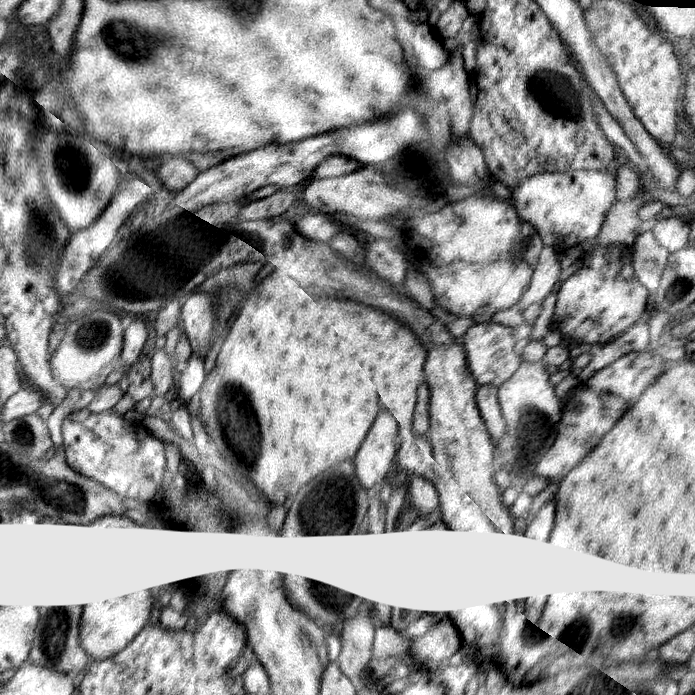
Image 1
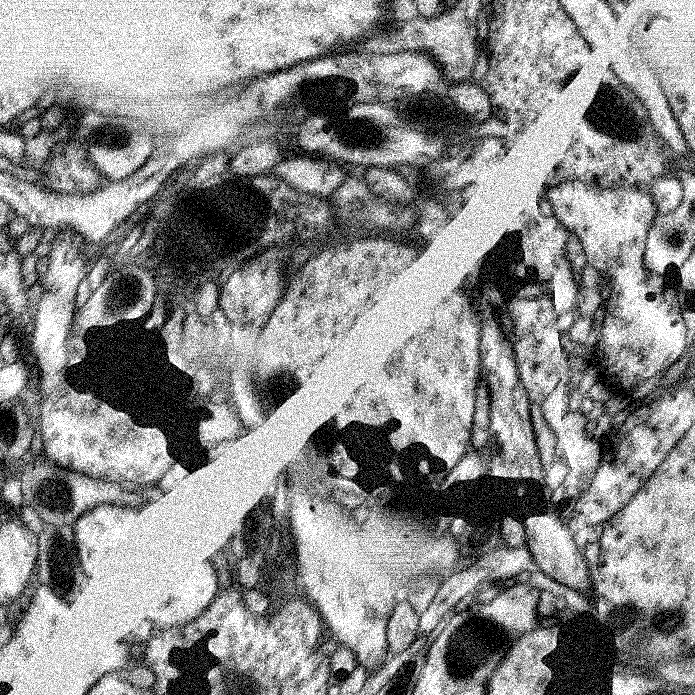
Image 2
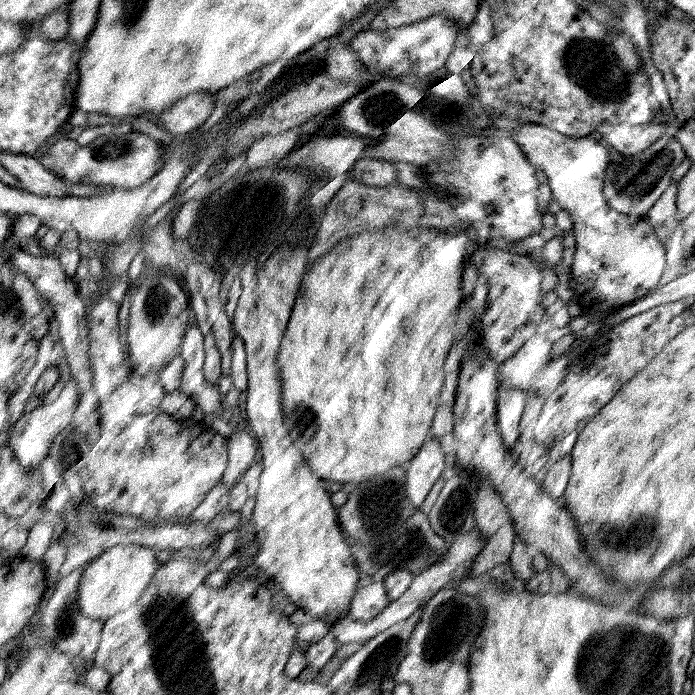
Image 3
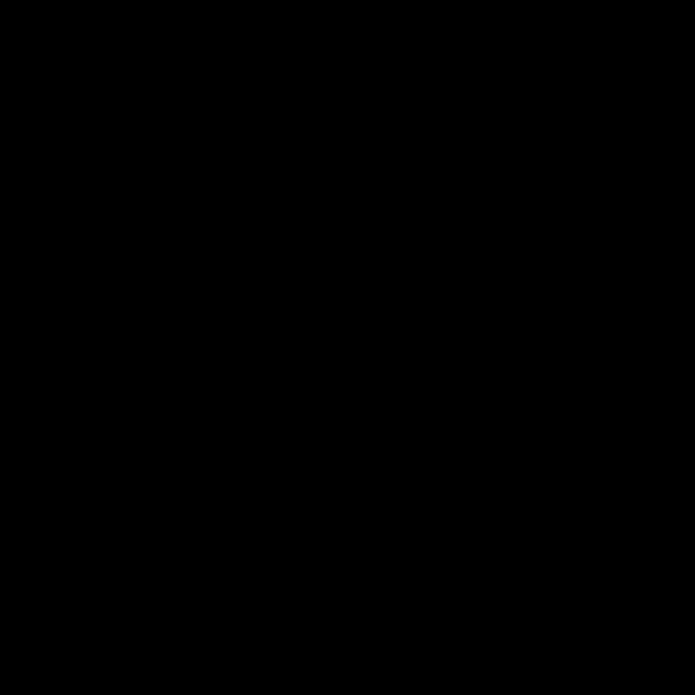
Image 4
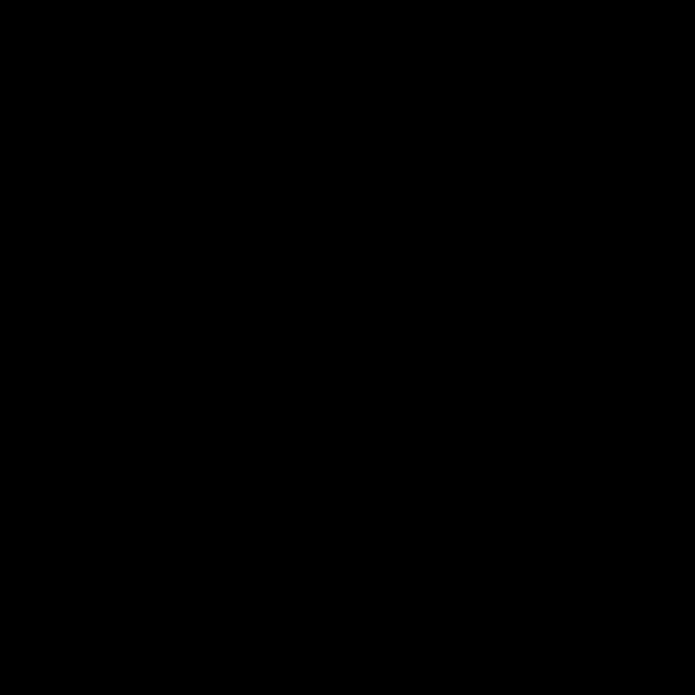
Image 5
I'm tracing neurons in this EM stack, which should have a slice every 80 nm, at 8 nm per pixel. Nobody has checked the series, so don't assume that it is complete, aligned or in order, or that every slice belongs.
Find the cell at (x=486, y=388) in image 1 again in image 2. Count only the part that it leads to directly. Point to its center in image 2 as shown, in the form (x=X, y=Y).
(x=546, y=441)

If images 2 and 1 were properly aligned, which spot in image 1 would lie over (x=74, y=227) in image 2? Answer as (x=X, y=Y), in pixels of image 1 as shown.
(x=26, y=285)

